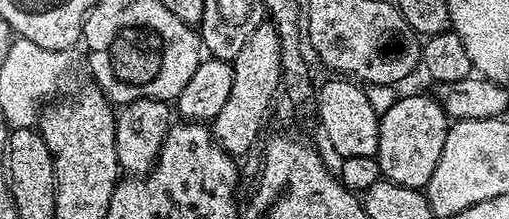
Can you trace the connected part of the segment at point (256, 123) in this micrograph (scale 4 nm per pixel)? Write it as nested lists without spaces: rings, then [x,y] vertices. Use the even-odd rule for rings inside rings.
[[[264,23],[245,39],[245,47],[241,47],[241,52],[237,54],[235,60],[231,62],[233,67],[233,88],[229,91],[229,100],[225,102],[225,107],[221,107],[221,115],[217,115],[213,122],[213,132],[215,140],[219,142],[224,151],[232,157],[242,158],[242,153],[247,153],[255,145],[255,140],[259,137],[259,132],[263,129],[263,120],[267,117],[267,112],[271,109],[271,100],[278,94],[282,83],[281,65],[281,39],[275,26],[271,23]]]

